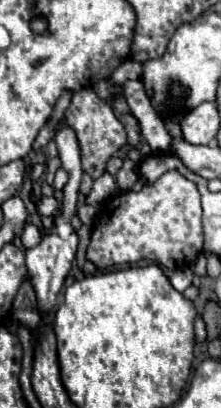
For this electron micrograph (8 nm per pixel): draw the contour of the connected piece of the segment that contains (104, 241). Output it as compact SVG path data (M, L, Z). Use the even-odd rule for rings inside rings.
M169 171L141 191L123 191L115 195L97 217L87 249L87 259L97 269L107 269L139 259L153 261L167 269L189 267L203 249L201 201L197 187L183 175Z

